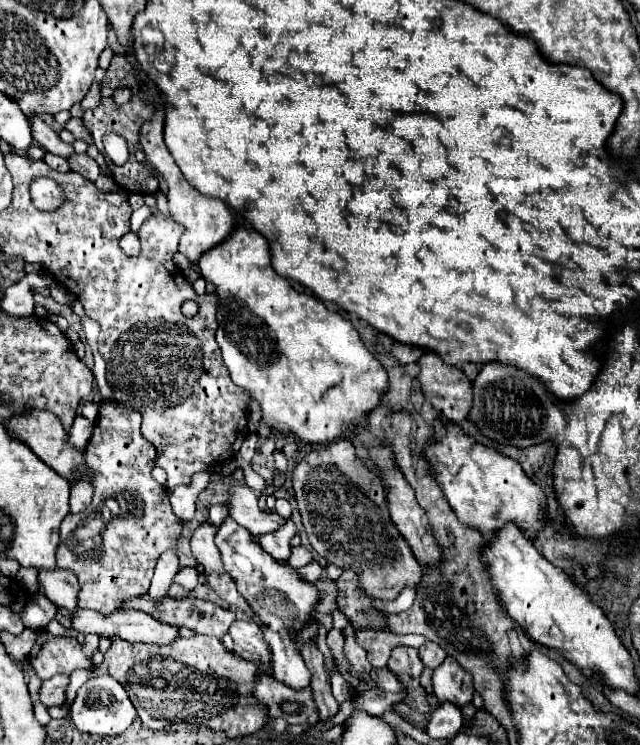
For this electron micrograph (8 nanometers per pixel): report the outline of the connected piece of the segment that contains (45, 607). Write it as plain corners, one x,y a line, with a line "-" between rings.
35,593
25,603
25,607
21,611
21,619
23,619
25,627
41,631
55,617
55,613
57,613
57,607
49,599
45,599
45,595

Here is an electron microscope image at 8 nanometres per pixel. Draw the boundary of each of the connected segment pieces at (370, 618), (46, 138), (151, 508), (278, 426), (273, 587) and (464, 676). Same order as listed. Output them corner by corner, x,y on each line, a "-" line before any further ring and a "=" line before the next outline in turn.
343,569
341,577
335,581
337,585
337,607
349,619
349,623
357,629
387,629
385,613
375,609
371,597
367,597
359,585
357,575
351,569
=
29,117
29,119
31,119
31,129
33,129
33,139
39,143
39,147
61,157
75,155
73,145
61,141
61,137
47,123
43,123
39,117
=
101,401
101,415
95,423
93,437
85,449
85,465
95,487
91,505
83,513
69,513
61,523
61,543
57,549
57,567
71,569
79,579
79,607
99,613
113,613
123,599
149,591
151,577
159,555
177,545
183,525
171,511
169,491
159,485
151,469
155,467
155,447
141,435
141,415
129,411
117,401
=
239,227
233,235
215,249
201,255
197,261
203,277
217,287
217,343
223,351
223,361
235,385
243,387
263,411
261,421
279,433
291,433
307,445
333,443
357,431
357,421
371,415
381,405
389,389
385,367
367,351
357,329
339,313
331,313
317,297
297,293
271,265
267,239
257,231
=
231,517
219,527
215,543
223,555
225,571
237,581
239,591
265,625
269,625
273,631
279,631
283,627
291,633
301,631
299,643
305,643
315,637
315,627
309,625
311,609
319,597
315,585
305,583
291,567
277,563
269,553
265,553
257,543
253,543
251,533
245,527
237,525
237,521
233,521
=
445,659
433,673
433,693
449,703
463,707
473,699
473,677
455,659

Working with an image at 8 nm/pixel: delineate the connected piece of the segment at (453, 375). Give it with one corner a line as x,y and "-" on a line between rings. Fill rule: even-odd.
433,351
419,359
419,383
425,399
437,409
439,417
461,423
473,407
473,383
455,365
447,365

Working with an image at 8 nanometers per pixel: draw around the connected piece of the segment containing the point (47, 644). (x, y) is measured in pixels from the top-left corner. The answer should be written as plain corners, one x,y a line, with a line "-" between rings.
41,631
31,653
29,661
41,681
65,673
69,675
75,669
89,667
91,661
81,653
81,645
77,639
55,637
47,631

